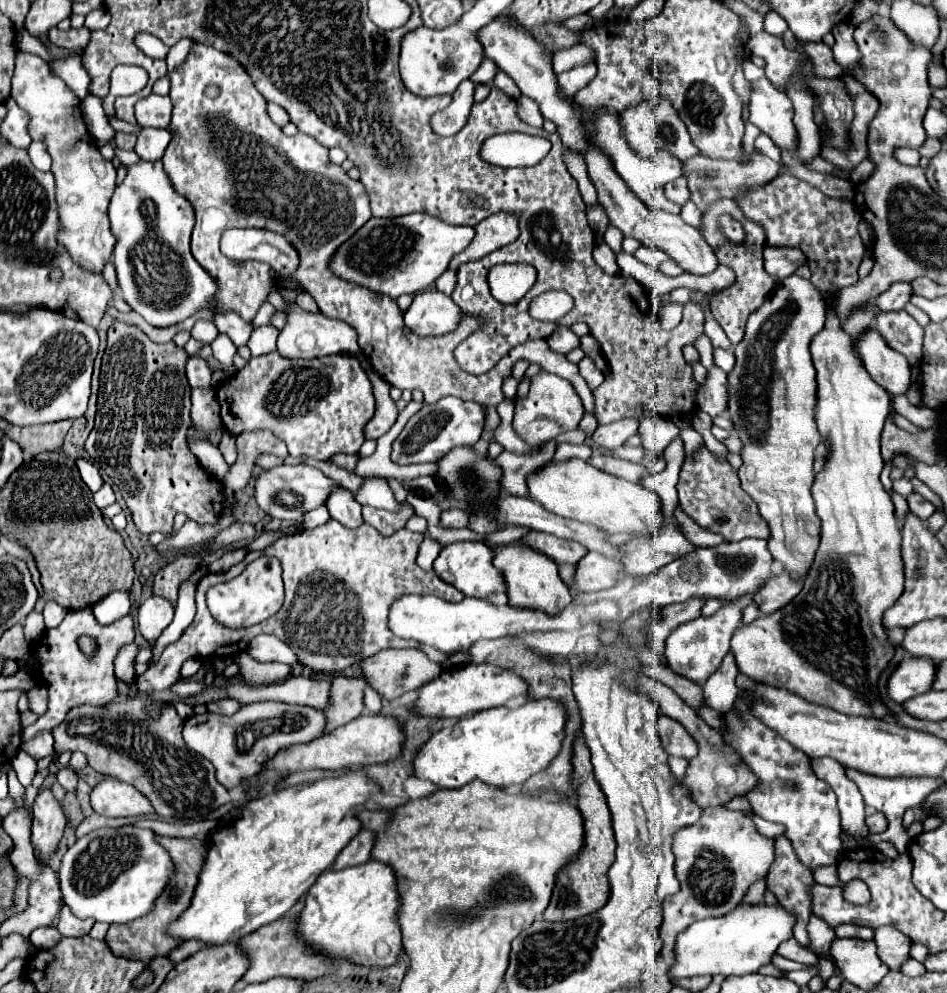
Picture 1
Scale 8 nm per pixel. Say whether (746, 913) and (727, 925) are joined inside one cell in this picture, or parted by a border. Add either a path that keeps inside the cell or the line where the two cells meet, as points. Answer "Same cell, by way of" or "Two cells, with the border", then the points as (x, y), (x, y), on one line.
Same cell, by way of (739, 925)

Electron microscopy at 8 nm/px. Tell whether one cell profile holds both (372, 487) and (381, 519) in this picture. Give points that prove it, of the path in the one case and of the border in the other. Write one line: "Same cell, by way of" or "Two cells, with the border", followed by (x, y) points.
Two cells, with the border (362, 507), (370, 506), (371, 508), (397, 511), (399, 510), (400, 505)

